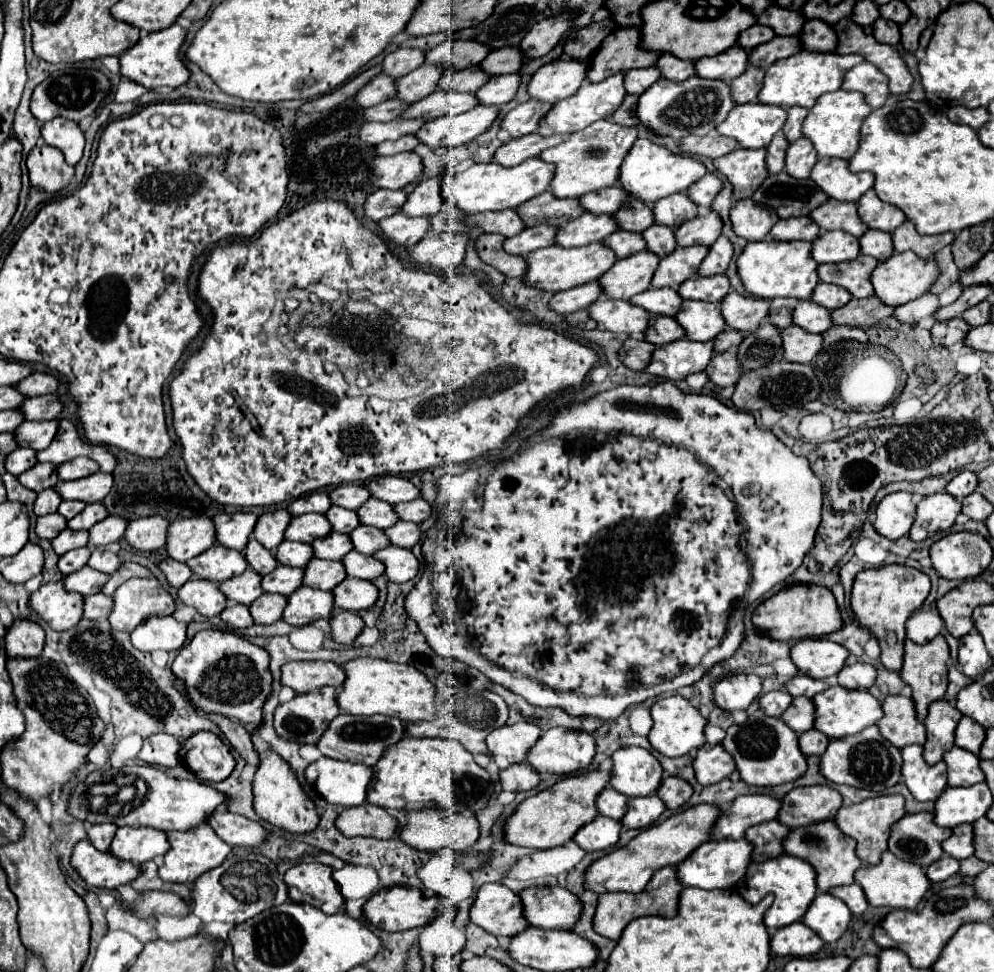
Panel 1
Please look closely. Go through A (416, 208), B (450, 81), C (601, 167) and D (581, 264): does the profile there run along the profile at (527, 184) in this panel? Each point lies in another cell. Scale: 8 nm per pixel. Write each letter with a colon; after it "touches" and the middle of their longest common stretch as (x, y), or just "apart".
A: touches (441, 189)
B: apart
C: touches (555, 169)
D: apart

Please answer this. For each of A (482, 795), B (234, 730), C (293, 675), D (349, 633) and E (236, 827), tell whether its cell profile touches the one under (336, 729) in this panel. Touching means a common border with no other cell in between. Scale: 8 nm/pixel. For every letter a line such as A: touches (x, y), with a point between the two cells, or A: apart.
A: touches (387, 748)
B: apart
C: apart
D: apart
E: apart

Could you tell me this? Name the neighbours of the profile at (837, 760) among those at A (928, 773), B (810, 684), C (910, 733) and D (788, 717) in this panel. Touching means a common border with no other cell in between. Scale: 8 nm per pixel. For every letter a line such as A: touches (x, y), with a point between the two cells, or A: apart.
A: touches (901, 765)
B: apart
C: touches (886, 738)
D: apart

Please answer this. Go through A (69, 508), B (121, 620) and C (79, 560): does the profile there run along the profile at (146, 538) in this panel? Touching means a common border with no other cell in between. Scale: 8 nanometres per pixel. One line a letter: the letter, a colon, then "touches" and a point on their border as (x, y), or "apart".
A: apart
B: apart
C: apart

